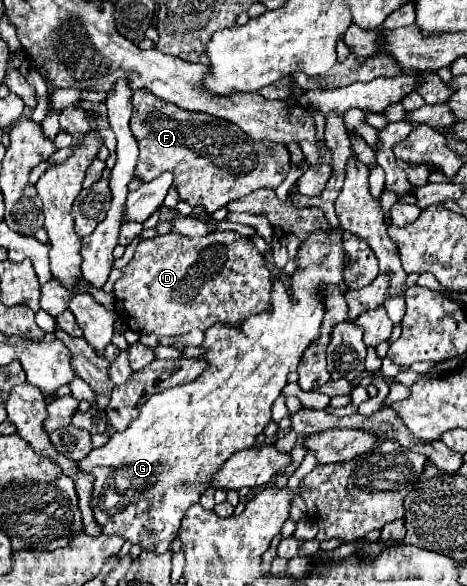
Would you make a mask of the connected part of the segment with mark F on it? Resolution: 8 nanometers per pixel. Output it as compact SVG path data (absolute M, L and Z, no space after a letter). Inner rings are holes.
M137 89L131 101L131 131L141 151L135 175L151 181L163 171L173 171L172 186L176 187L180 200L187 201L191 207L203 205L207 213L213 213L229 201L241 199L261 187L277 189L289 173L291 165L285 145L267 147L267 143L255 143L225 119L183 111L145 89Z

